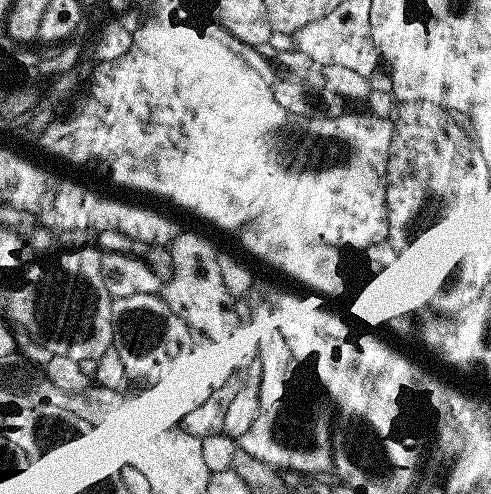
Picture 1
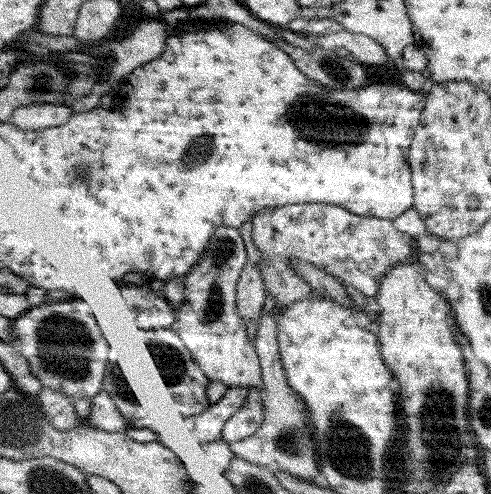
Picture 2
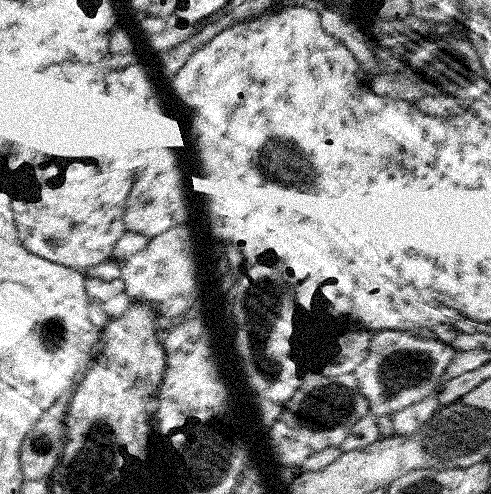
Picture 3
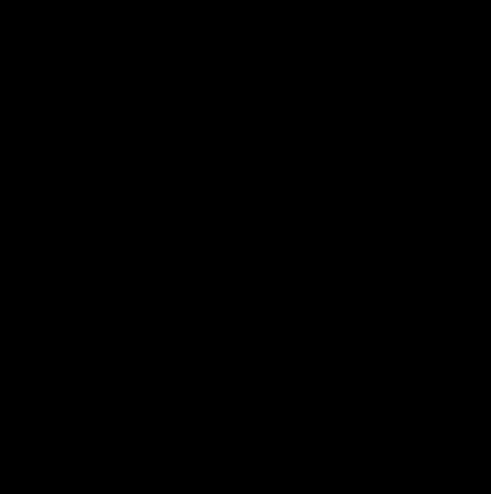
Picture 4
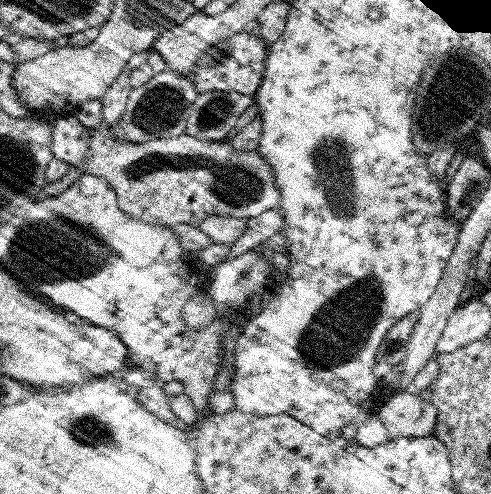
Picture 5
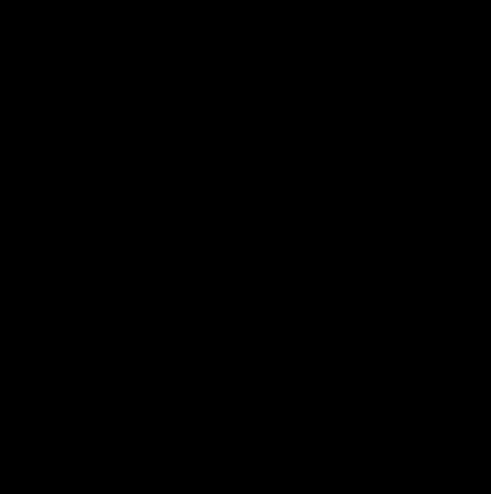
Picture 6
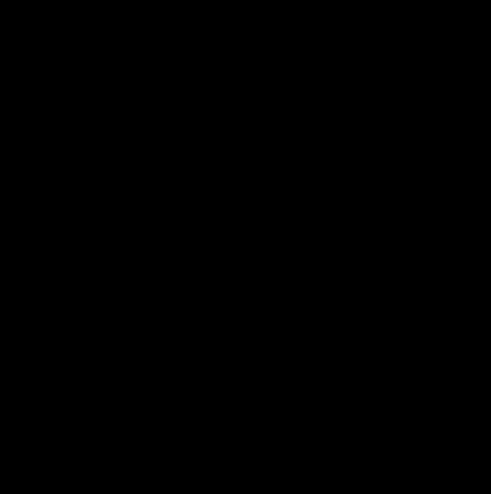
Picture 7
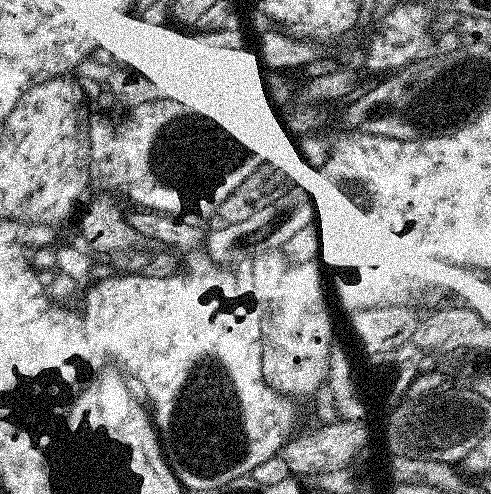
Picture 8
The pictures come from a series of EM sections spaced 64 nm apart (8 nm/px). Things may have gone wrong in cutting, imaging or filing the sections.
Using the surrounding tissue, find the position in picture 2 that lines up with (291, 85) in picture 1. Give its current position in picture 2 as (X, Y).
(319, 57)

